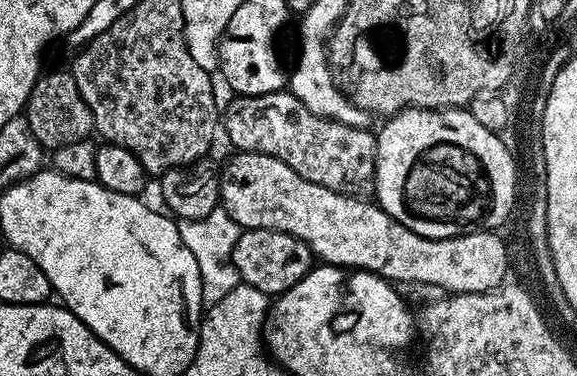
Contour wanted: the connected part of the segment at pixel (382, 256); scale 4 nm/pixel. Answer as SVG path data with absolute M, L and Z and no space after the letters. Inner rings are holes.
M237 152L232 155L234 158L230 160L226 166L220 171L221 176L221 201L220 205L229 213L241 228L247 230L274 230L275 232L287 232L291 236L295 236L299 240L303 240L303 244L307 244L311 248L311 252L322 263L330 266L344 266L355 270L369 270L372 274L378 274L381 278L388 278L394 284L402 284L401 282L422 282L425 286L438 286L441 292L452 292L453 294L478 294L484 290L496 290L498 286L506 281L505 273L509 270L509 254L505 251L505 242L500 238L500 233L490 232L487 230L478 230L475 234L460 234L457 238L428 238L427 236L419 236L415 232L411 232L411 228L407 228L403 224L399 224L399 220L390 218L386 210L381 209L376 201L366 199L361 196L351 194L337 194L331 188L323 188L323 184L311 184L311 180L303 180L303 176L299 176L299 172L295 172L287 164L283 164L283 160L279 160L275 156L267 156L266 154L247 154Z

